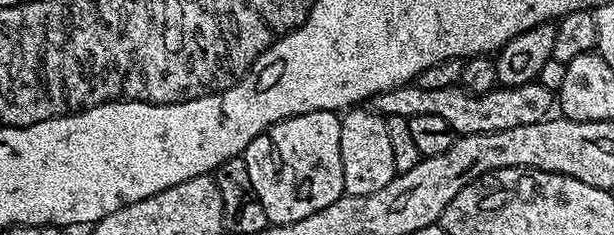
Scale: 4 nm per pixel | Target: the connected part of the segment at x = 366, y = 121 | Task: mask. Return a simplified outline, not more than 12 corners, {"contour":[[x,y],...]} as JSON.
{"contour":[[369,108],[340,120],[344,194],[364,198],[398,171],[388,120]]}

